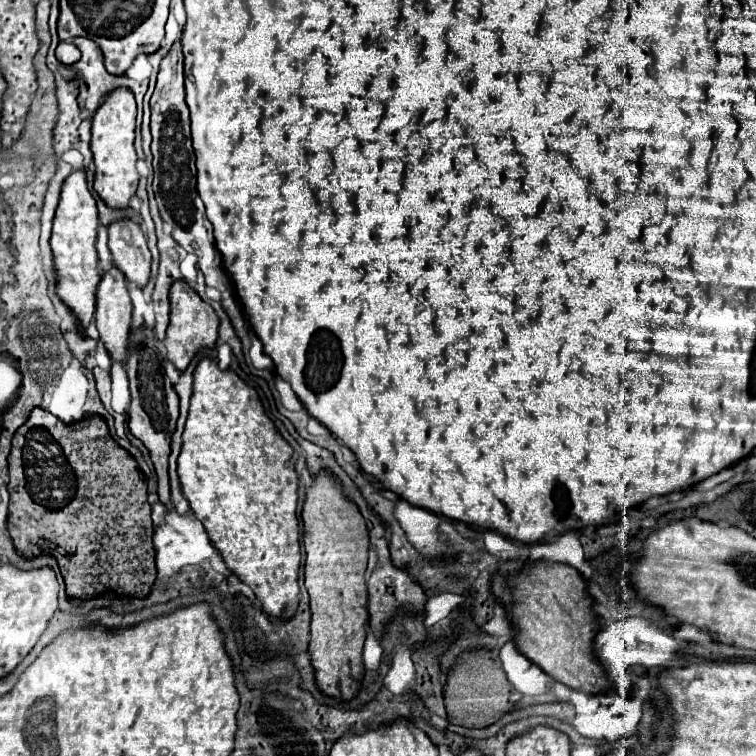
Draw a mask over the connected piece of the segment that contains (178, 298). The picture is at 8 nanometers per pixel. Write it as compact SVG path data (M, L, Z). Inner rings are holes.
M185 281L173 283L169 299L171 299L171 323L167 327L167 337L165 337L167 359L175 365L175 369L179 373L183 373L187 369L187 365L191 363L191 359L201 349L205 349L205 347L213 349L215 347L219 319L217 319L213 307L209 303L205 303L195 291L191 291L191 287Z

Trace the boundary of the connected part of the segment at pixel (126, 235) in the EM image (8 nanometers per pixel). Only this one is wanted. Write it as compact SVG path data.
M129 219L111 223L109 251L113 265L125 275L125 279L143 289L151 275L151 253L141 225Z

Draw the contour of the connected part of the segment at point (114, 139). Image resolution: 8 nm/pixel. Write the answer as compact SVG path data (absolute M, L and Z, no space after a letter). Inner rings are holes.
M127 89L111 91L93 117L91 151L95 157L95 191L111 209L127 209L131 197L137 193L137 153L135 153L135 99Z

